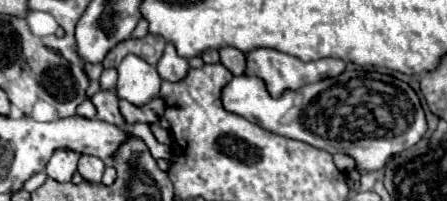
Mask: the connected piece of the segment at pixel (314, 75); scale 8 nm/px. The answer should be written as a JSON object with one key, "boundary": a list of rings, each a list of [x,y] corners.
{"boundary":[[[257,48],[253,52],[247,52],[245,56],[247,56],[247,72],[245,74],[263,78],[267,82],[267,90],[273,96],[283,94],[283,90],[299,90],[307,84],[317,82],[317,80],[339,76],[345,70],[345,62],[339,60],[339,58],[321,58],[321,60],[315,60],[315,62],[303,62],[295,56],[289,56],[285,52],[271,50],[271,48]]]}

